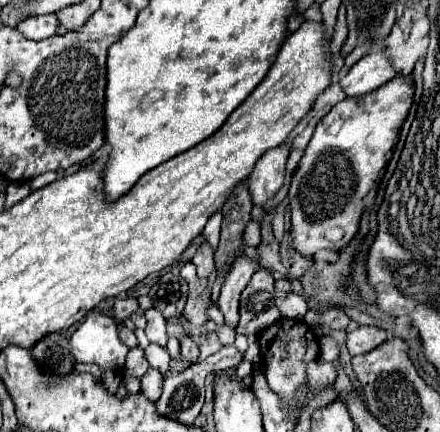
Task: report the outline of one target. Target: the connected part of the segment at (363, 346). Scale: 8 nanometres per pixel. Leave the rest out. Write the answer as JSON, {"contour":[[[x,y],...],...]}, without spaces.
{"contour":[[[360,326],[348,334],[348,352],[352,356],[366,354],[388,340],[386,330],[374,328],[374,326]]]}

